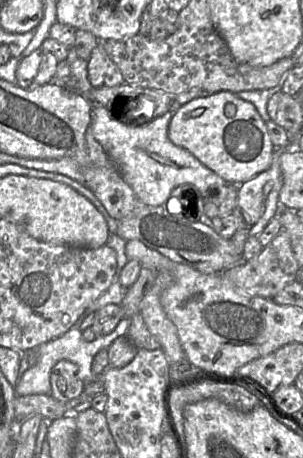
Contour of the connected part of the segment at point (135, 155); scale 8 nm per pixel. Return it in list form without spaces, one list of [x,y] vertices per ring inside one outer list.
[[[121,105],[115,109],[115,113],[111,113],[104,106],[93,106],[91,120],[92,135],[102,146],[125,182],[132,188],[141,205],[152,207],[163,206],[173,189],[178,186],[192,186],[206,199],[210,197],[211,192],[217,192],[217,188],[222,188],[227,184],[227,182],[204,166],[189,151],[174,145],[169,140],[168,126],[174,113],[167,112],[162,116],[153,117],[144,124],[131,124],[125,120],[127,116],[122,116],[122,114],[119,113],[120,108]]]

